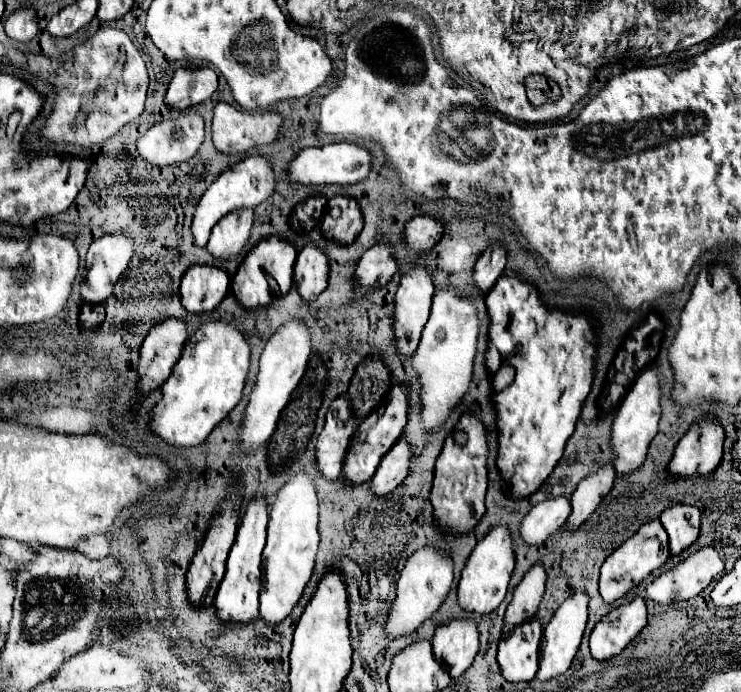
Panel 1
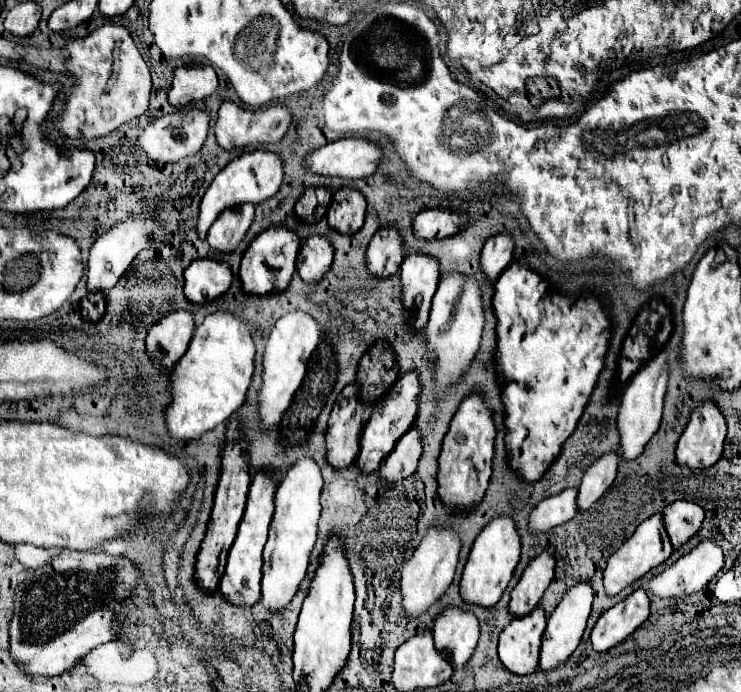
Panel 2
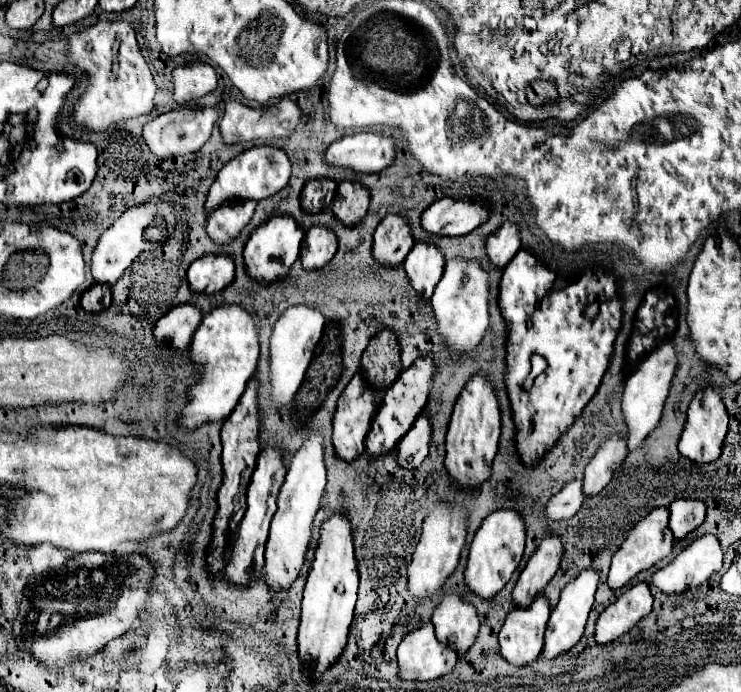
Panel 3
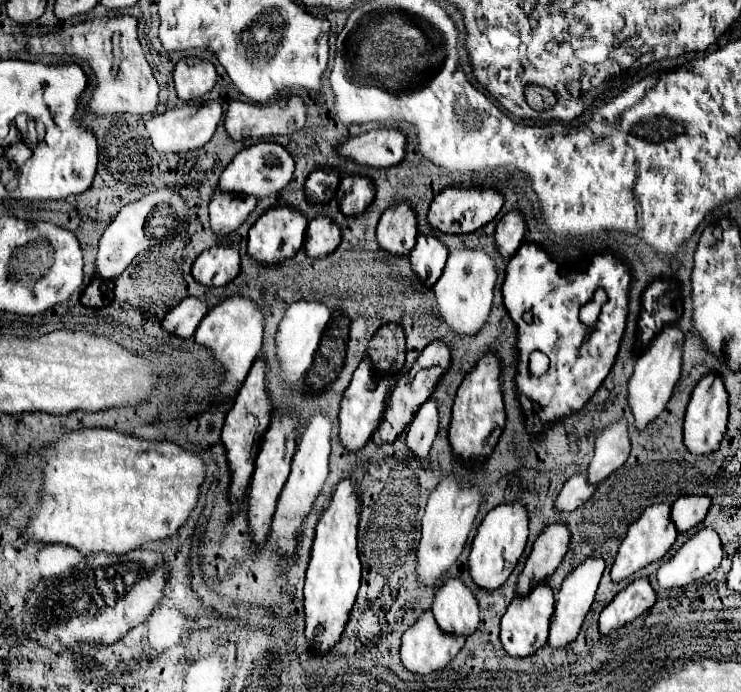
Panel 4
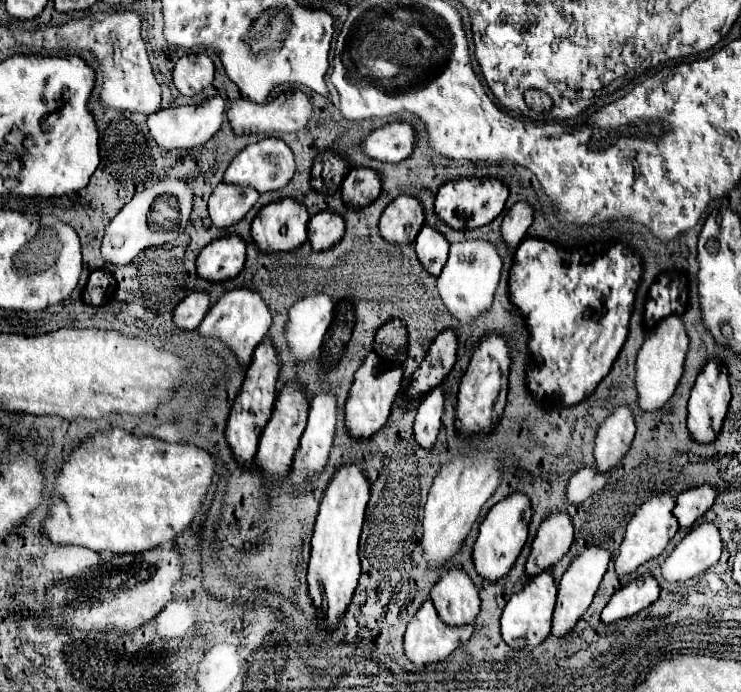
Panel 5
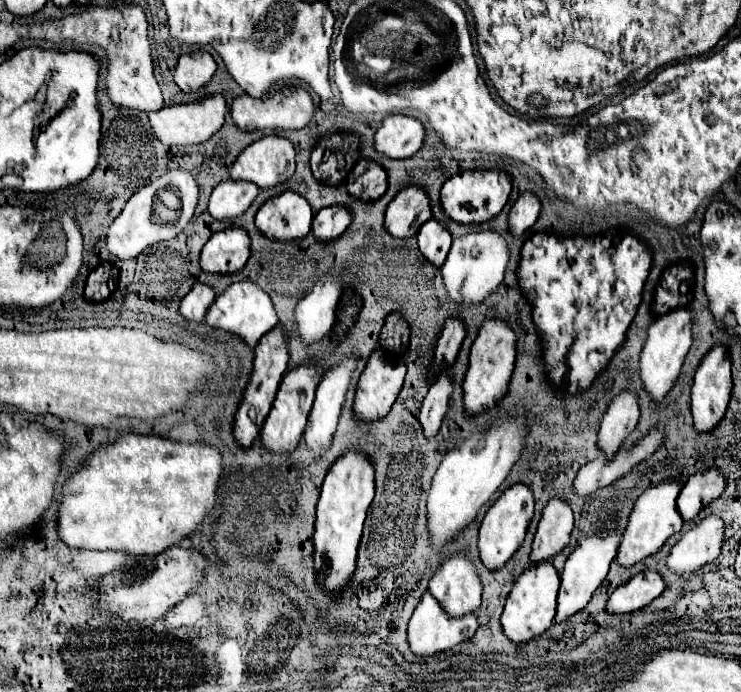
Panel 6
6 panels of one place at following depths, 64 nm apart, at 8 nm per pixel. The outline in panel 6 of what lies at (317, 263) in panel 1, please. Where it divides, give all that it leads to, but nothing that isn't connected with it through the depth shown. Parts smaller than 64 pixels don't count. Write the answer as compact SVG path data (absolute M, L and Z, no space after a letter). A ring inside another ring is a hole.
M328 206L314 216L312 232L318 240L332 240L340 236L352 222L352 214L344 206Z

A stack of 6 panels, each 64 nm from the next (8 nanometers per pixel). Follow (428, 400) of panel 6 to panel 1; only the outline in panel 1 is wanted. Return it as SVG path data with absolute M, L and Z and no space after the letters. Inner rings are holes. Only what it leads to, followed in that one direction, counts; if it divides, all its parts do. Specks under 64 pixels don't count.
M402 436L392 450L382 458L376 474L372 476L372 492L374 496L384 496L392 492L406 476L412 460L412 444L406 436Z

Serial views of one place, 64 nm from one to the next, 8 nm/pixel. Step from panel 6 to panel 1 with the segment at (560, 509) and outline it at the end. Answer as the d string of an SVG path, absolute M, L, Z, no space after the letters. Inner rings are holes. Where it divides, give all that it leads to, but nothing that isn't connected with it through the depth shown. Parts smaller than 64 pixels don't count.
M538 562L532 570L526 572L522 582L514 590L512 602L506 608L504 632L510 632L510 628L530 620L536 614L536 608L546 590L546 578L548 578L548 574L546 574L546 568L542 562Z

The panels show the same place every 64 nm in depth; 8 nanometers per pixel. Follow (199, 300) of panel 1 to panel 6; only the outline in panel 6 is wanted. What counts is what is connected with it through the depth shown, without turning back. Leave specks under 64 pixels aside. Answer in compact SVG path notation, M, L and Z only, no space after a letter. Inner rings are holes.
M232 226L212 234L202 248L200 266L206 272L232 274L240 270L250 256L250 238L244 228Z

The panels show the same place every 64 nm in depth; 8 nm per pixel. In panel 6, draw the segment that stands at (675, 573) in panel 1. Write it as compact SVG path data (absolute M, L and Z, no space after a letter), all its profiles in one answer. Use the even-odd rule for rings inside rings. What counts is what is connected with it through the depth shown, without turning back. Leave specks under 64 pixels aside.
M706 516L696 528L690 528L668 556L670 570L684 574L702 568L718 558L724 542L724 522L720 516Z

